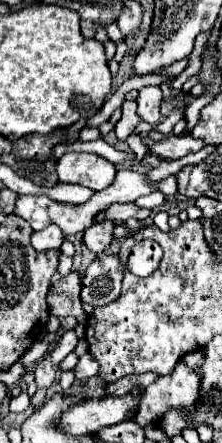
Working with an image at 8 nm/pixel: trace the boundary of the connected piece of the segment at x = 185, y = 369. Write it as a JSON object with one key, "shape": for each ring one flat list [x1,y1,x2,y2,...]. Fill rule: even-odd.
{"shape":[[182,359,166,377,158,377,142,393,136,423,146,427,154,423,168,407,194,407,200,397,200,375]]}

